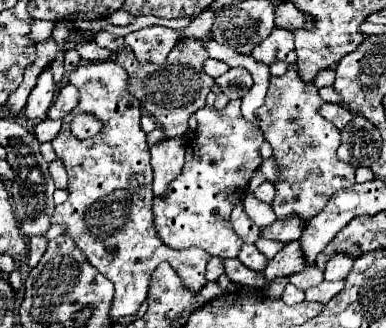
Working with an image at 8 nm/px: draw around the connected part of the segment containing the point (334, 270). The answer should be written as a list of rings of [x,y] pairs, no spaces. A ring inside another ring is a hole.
[[[339,254],[327,262],[325,280],[345,280],[351,270],[353,270],[353,258]]]

